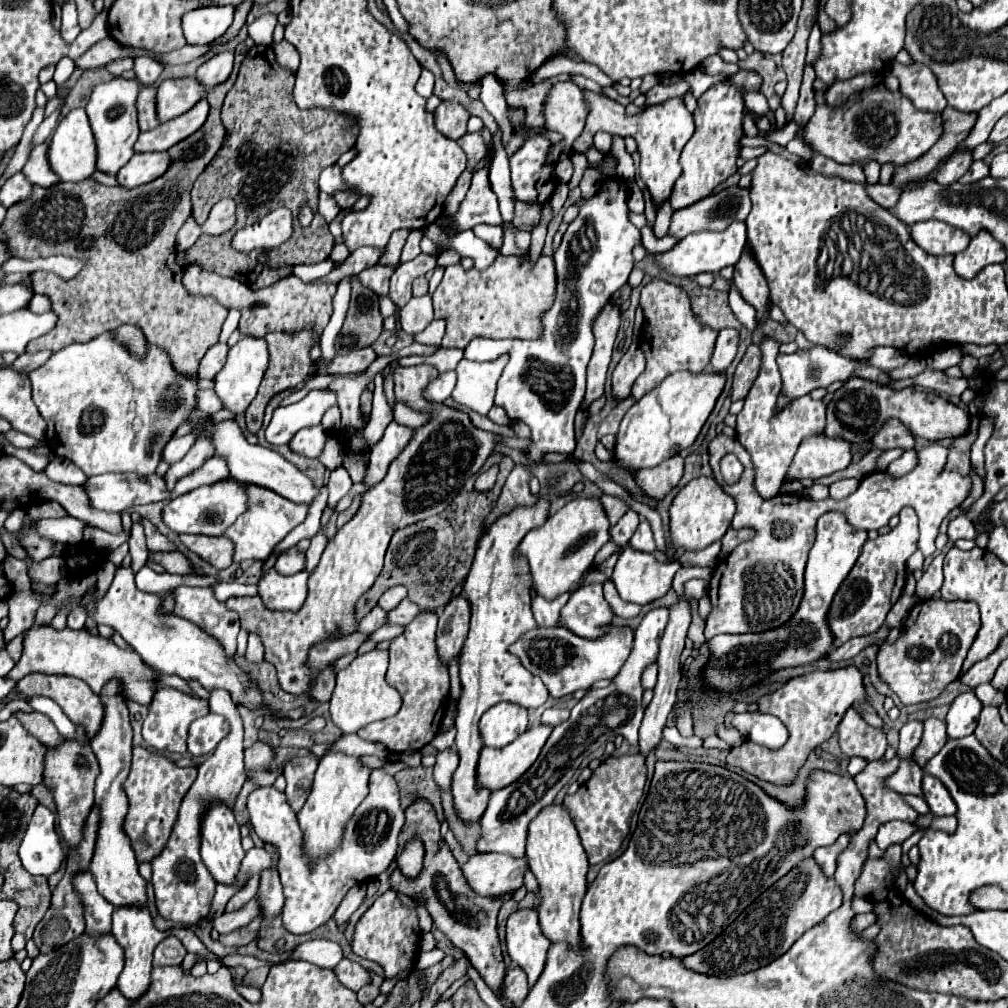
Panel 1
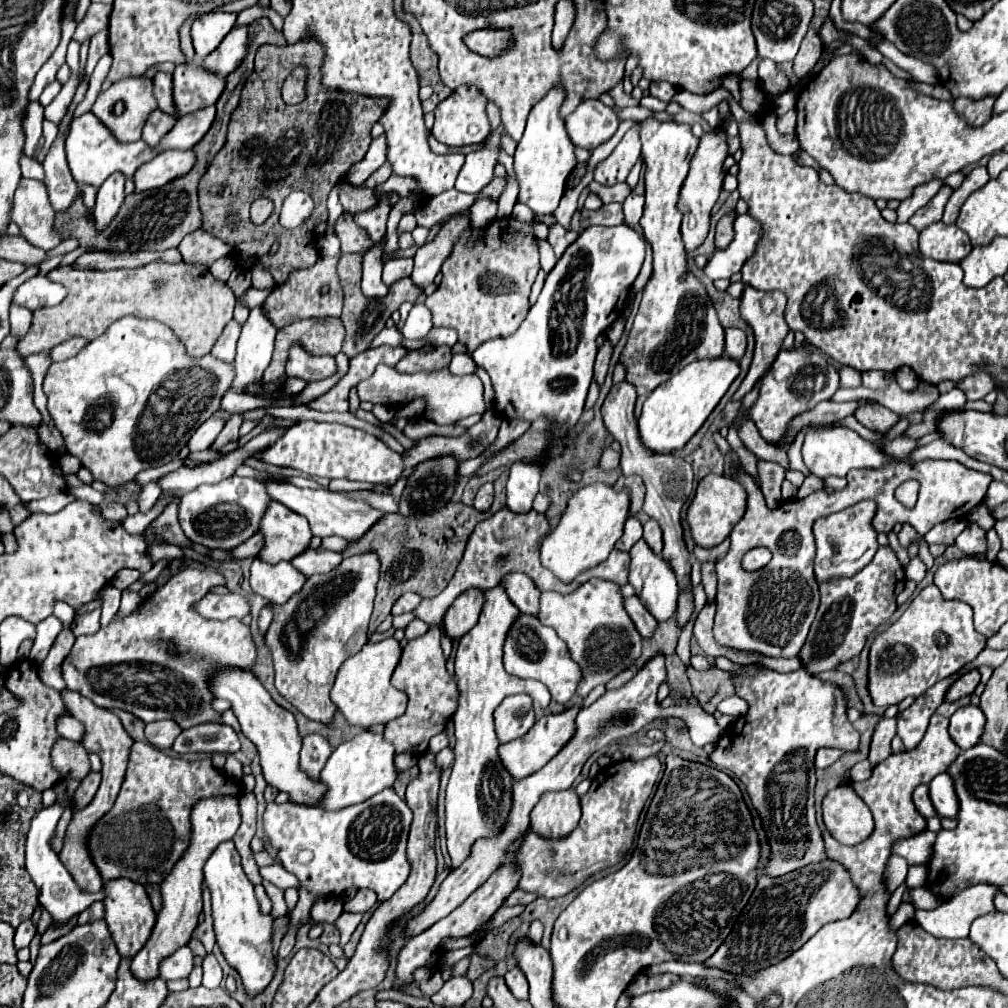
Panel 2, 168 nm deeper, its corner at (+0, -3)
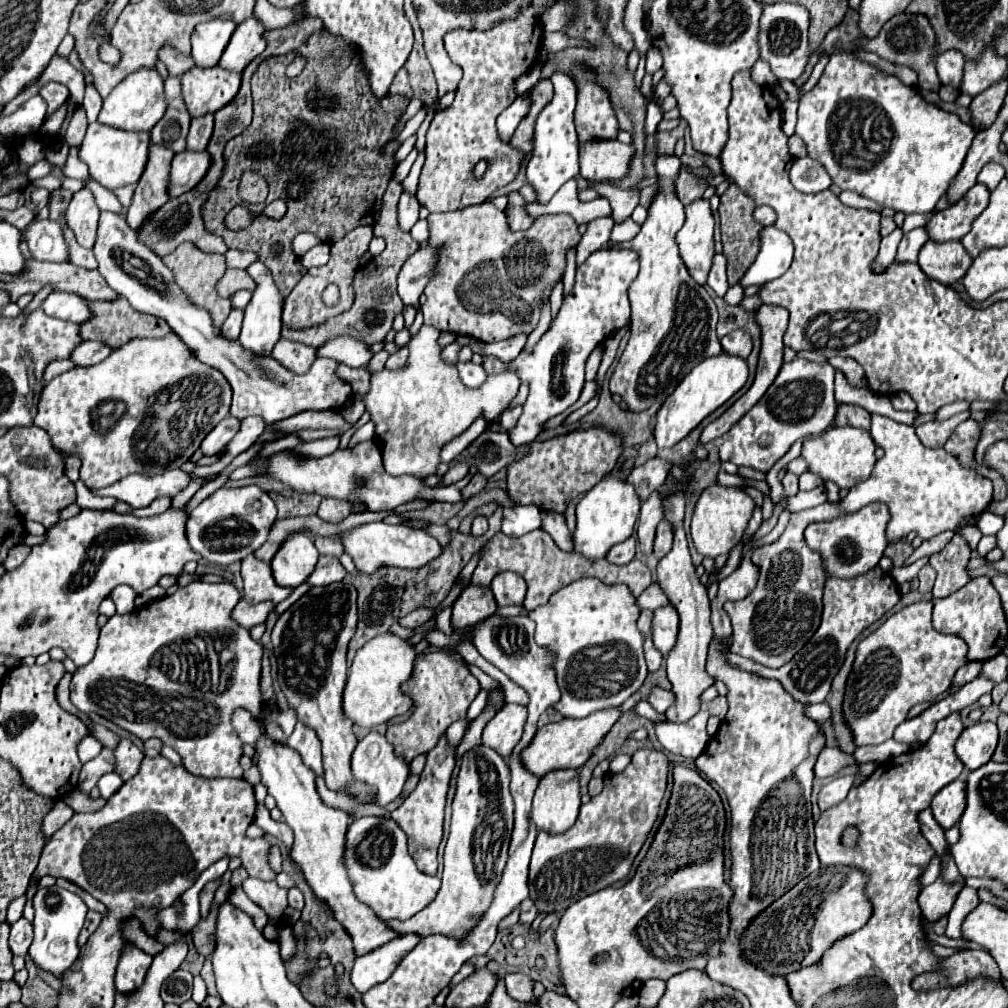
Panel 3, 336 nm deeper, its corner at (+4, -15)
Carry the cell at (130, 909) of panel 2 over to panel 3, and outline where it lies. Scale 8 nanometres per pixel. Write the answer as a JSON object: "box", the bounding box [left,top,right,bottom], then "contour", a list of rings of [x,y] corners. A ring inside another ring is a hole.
{"box":[116,945,152,993],"contour":[[[130,945],[124,949],[124,955],[120,957],[118,971],[116,971],[116,989],[118,993],[134,993],[138,987],[142,987],[146,979],[146,971],[152,963],[152,957],[140,951],[138,947]]]}

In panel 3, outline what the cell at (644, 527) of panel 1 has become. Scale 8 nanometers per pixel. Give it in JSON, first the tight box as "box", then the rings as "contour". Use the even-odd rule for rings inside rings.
{"box":[654,519,674,559],"contour":[[[664,519],[658,525],[658,533],[656,533],[656,541],[654,541],[654,555],[658,559],[662,559],[670,551],[672,541],[674,541],[674,527],[670,527],[670,521]]]}

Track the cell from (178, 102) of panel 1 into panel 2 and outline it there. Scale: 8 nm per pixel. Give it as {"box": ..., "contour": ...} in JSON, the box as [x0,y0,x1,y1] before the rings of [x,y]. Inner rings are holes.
{"box":[172,65,224,117],"contour":[[[176,65],[172,75],[172,95],[178,117],[214,105],[224,91],[224,77],[194,65]]]}

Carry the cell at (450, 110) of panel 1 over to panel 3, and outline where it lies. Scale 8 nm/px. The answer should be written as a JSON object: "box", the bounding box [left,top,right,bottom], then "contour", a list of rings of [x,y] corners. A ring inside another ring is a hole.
{"box":[416,7,546,213],"contour":[[[526,7],[514,19],[498,21],[488,31],[478,29],[452,29],[444,35],[444,47],[454,63],[464,71],[464,77],[456,89],[454,103],[438,111],[426,133],[426,161],[420,173],[416,199],[430,213],[464,209],[484,203],[488,195],[512,183],[522,167],[524,153],[510,147],[498,137],[496,117],[516,99],[516,79],[528,73],[542,49],[542,25],[540,15],[546,7]],[[478,161],[488,161],[494,167],[504,165],[504,171],[486,171],[482,179],[474,179],[472,171]]]}

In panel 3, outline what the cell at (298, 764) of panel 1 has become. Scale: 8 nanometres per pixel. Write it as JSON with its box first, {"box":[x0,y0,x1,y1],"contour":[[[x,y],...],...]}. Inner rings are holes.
{"box":[288,721,324,775],"contour":[[[302,721],[296,723],[294,733],[288,737],[288,747],[300,753],[306,767],[310,767],[316,775],[324,775],[322,771],[322,757],[320,757],[320,739],[318,735],[306,727]]]}

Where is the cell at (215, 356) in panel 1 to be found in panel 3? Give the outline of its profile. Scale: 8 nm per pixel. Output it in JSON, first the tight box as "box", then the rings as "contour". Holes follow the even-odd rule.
{"box":[222,309,244,339],"contour":[[[232,309],[232,313],[228,315],[228,319],[224,321],[222,333],[224,333],[228,339],[238,339],[238,335],[240,335],[240,325],[242,325],[242,315],[244,315],[244,311]]]}

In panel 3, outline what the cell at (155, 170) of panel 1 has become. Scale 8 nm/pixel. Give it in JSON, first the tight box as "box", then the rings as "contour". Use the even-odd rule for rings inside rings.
{"box":[170,151,210,197],"contour":[[[182,151],[172,159],[170,171],[170,197],[180,197],[182,193],[194,189],[210,169],[210,153],[208,151]]]}

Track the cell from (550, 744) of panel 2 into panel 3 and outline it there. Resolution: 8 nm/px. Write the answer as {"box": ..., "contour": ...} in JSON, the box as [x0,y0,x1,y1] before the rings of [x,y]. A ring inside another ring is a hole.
{"box":[522,707,622,777],"contour":[[[610,707],[594,711],[584,719],[562,719],[558,723],[548,723],[540,727],[534,741],[522,751],[522,759],[528,771],[532,771],[538,777],[544,777],[546,773],[556,769],[580,769],[594,755],[594,751],[598,749],[606,733],[612,729],[612,725],[620,719],[620,715],[622,715],[620,707],[618,709]]]}

